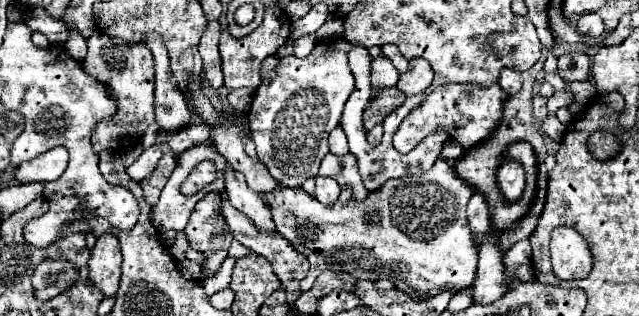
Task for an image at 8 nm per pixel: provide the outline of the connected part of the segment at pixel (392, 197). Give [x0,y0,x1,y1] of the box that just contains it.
[264,158,478,300]

